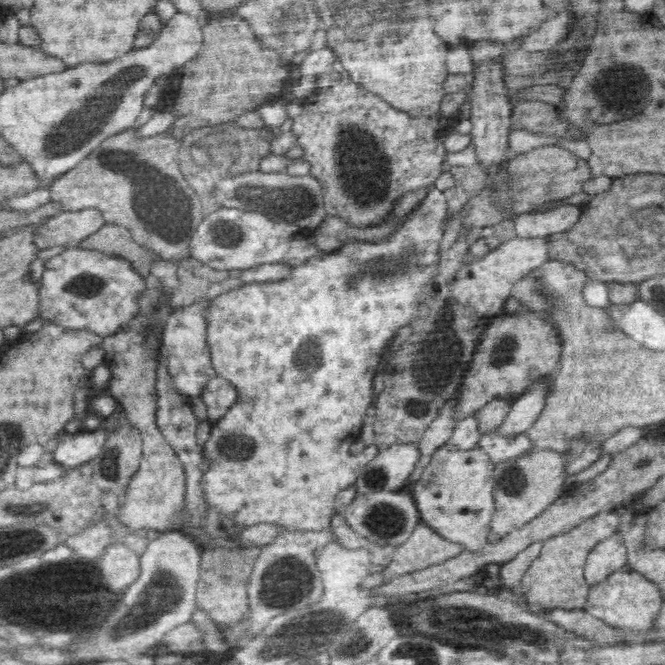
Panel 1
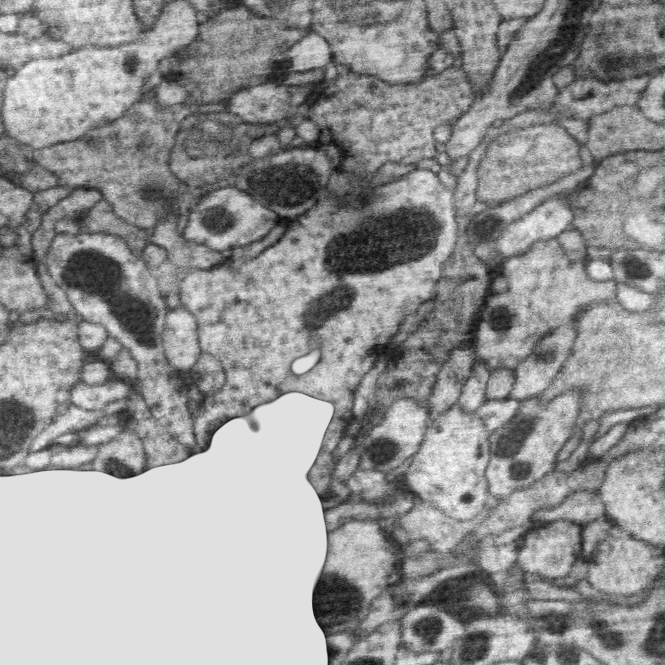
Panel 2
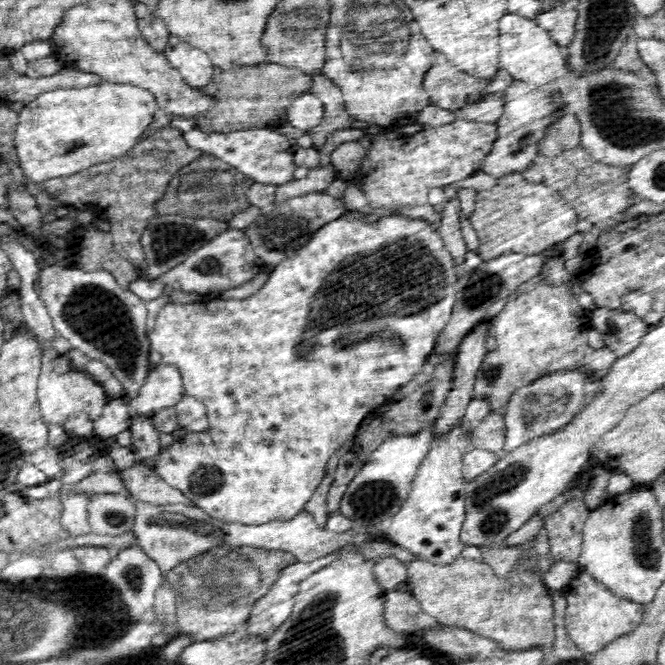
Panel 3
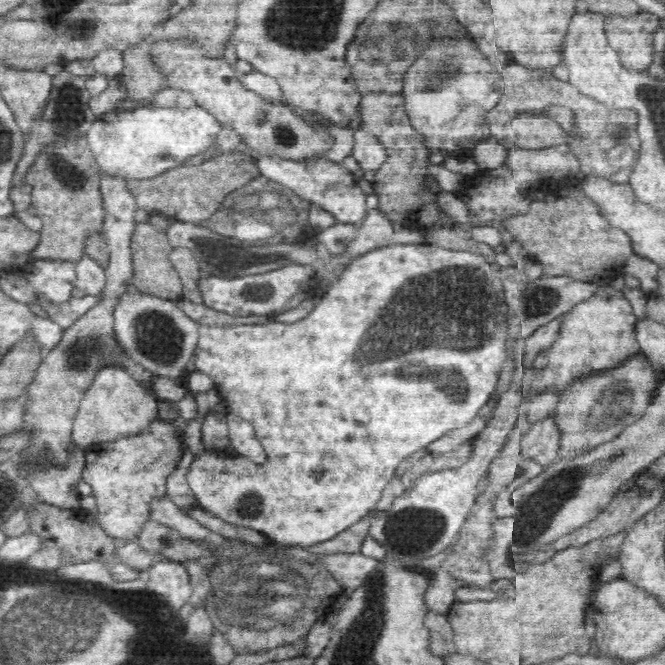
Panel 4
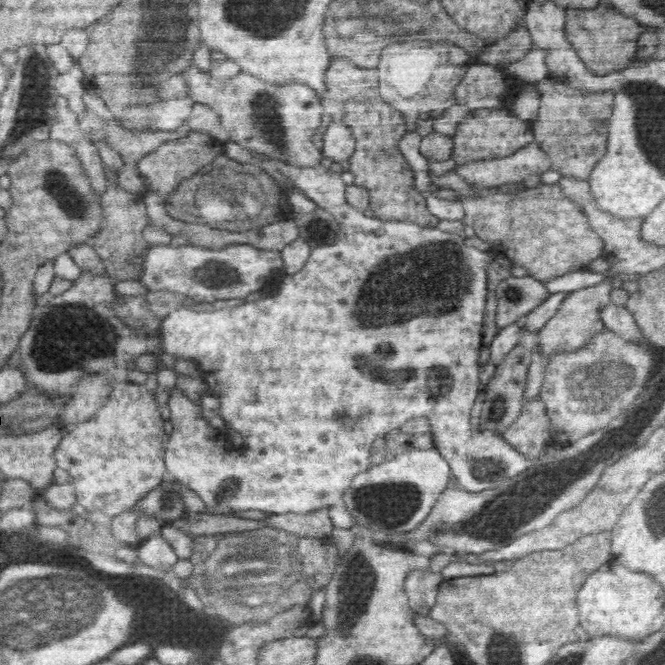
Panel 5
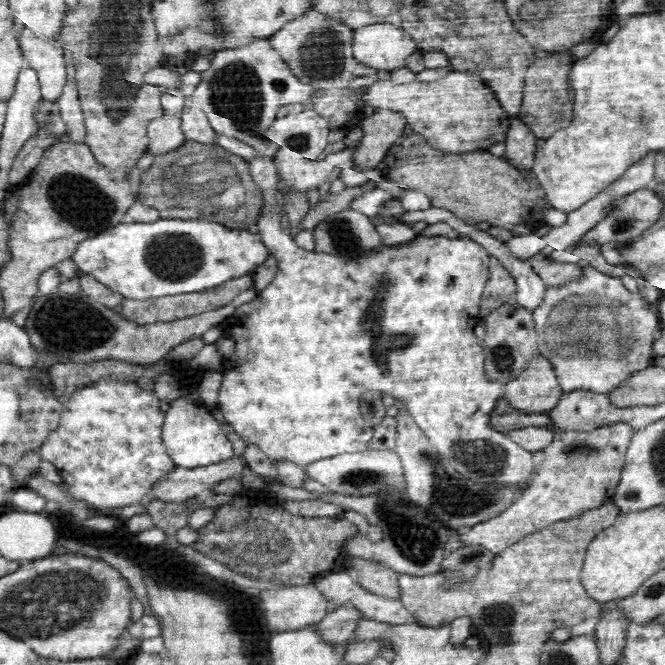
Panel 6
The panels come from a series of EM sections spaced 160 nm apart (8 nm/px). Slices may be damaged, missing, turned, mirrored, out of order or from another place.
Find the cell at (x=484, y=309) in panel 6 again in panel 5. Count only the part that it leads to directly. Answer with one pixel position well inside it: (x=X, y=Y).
(x=516, y=297)

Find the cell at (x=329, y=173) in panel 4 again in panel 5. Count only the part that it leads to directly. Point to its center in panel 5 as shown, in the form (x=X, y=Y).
(x=385, y=325)

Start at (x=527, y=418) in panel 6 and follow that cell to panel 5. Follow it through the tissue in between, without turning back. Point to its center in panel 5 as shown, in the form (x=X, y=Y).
(x=599, y=511)

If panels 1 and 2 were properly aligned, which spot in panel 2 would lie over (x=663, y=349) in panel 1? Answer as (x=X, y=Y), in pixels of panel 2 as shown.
(x=660, y=324)

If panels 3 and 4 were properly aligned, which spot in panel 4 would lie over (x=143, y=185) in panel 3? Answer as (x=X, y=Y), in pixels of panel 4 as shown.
(x=205, y=204)

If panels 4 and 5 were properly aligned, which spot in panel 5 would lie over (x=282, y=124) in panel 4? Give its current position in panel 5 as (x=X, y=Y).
(x=251, y=103)

